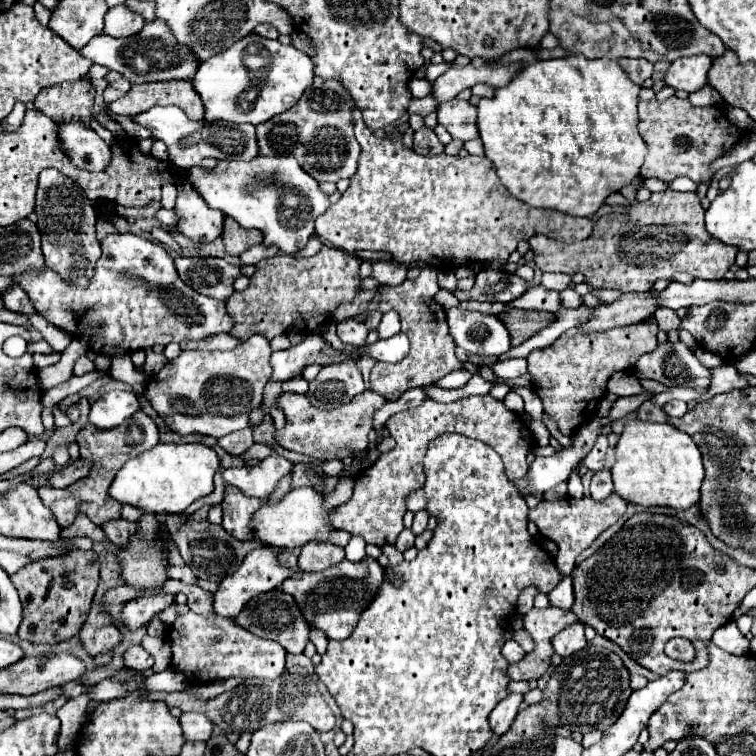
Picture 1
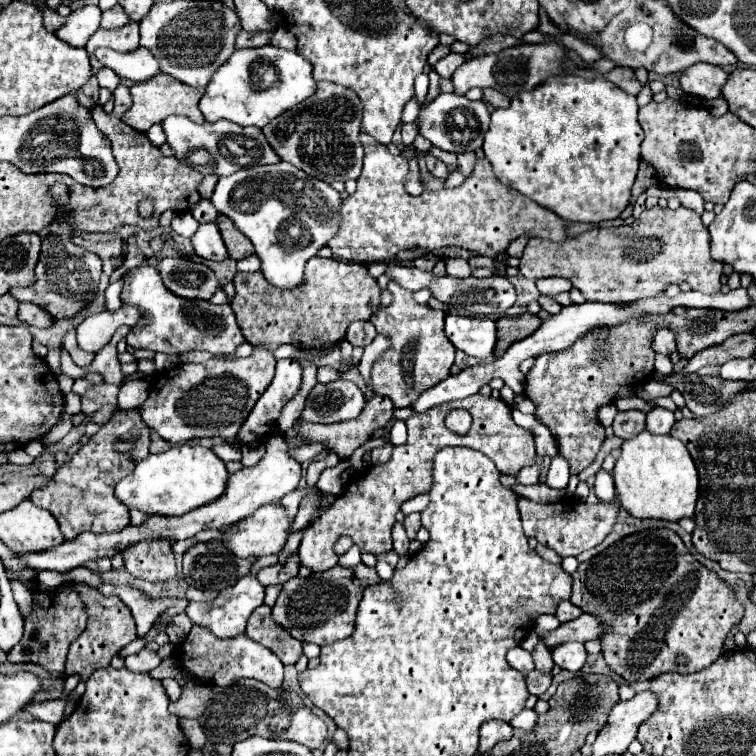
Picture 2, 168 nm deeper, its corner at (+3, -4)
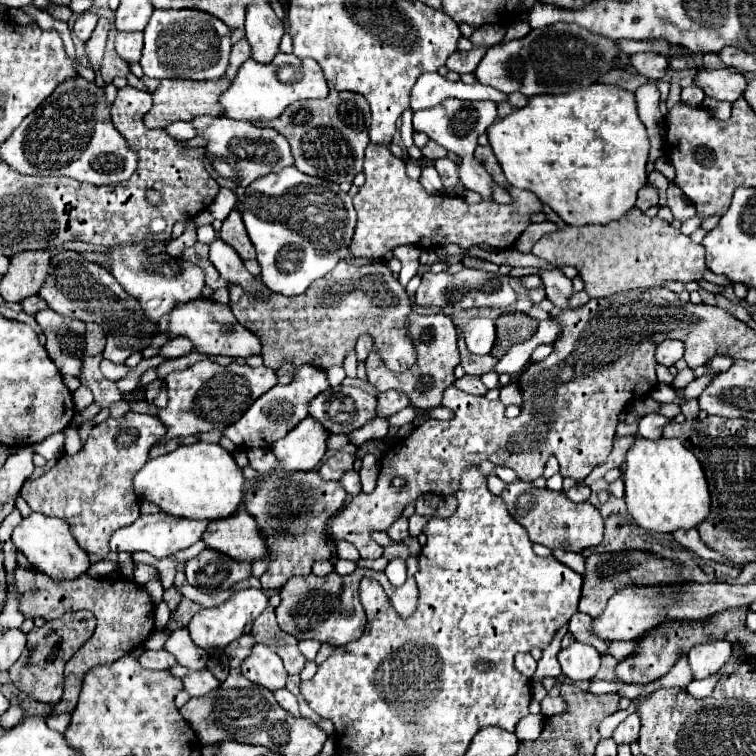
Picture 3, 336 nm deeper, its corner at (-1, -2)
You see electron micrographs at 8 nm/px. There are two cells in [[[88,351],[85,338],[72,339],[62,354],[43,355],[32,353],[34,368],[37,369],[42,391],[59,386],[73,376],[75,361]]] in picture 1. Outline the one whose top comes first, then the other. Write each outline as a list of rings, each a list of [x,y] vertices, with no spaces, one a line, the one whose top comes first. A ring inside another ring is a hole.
[[[85,338],[72,339],[64,353],[60,354],[59,362],[49,367],[38,369],[38,381],[42,391],[59,386],[62,382],[67,382],[74,375],[75,361],[82,354],[86,354],[87,351],[88,343]]]
[[[32,353],[34,368],[42,369],[59,362],[60,354],[43,355],[40,353]]]

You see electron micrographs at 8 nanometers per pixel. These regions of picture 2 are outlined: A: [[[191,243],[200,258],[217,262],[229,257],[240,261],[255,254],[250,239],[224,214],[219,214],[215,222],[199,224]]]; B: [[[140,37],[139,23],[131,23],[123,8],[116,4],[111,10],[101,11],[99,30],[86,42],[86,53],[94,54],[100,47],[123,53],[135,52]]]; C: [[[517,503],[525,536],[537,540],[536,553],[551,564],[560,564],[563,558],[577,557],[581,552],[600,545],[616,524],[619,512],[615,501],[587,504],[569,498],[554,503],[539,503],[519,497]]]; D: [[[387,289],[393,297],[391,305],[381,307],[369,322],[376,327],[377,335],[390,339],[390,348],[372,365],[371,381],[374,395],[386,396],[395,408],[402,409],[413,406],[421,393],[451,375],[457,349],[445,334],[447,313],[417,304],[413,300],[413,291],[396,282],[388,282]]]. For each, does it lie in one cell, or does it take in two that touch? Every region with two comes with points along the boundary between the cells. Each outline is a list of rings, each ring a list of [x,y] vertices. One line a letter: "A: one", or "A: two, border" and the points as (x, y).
A: two, border (215, 222), (221, 239), (229, 256)
B: two, border (129, 23), (107, 30), (102, 27), (99, 28)
C: two, border (539, 543), (550, 547), (562, 559)
D: one

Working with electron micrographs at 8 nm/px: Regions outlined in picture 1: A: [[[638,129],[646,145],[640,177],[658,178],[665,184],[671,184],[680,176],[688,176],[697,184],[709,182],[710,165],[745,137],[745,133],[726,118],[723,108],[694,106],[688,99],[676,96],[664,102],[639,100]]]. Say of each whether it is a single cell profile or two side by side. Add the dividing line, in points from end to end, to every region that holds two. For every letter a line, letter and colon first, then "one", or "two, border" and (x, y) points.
A: one

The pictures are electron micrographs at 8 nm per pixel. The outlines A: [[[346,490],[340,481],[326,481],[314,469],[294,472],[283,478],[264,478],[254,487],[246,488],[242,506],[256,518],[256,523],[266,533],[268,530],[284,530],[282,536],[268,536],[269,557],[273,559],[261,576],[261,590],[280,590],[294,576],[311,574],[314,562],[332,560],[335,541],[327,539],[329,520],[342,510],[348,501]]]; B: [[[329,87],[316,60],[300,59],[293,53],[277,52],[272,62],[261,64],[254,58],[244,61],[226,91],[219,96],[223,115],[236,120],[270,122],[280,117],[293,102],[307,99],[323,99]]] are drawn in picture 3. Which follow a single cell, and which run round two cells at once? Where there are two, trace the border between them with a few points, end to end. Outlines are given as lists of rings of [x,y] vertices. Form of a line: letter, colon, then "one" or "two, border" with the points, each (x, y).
A: one
B: one

